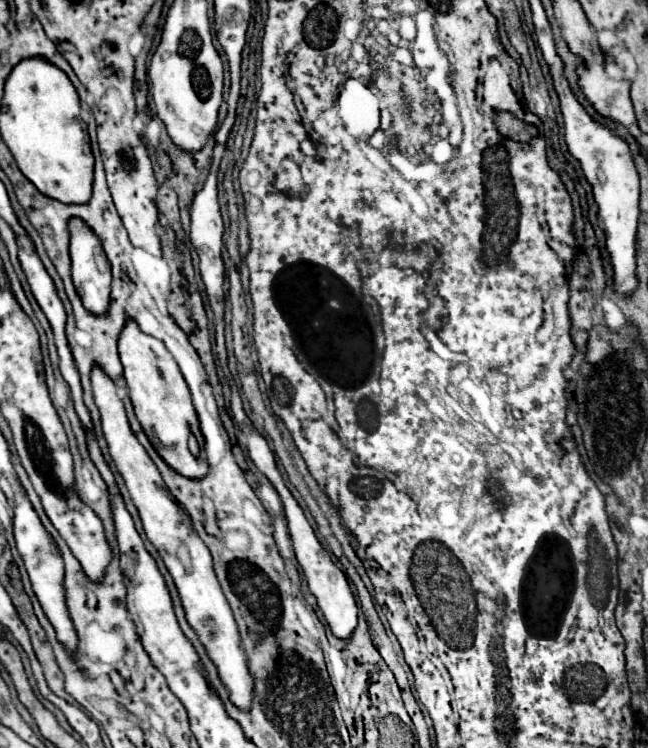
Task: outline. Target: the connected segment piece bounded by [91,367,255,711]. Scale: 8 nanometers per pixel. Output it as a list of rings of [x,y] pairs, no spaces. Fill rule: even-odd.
[[[95,367],[91,373],[91,387],[93,387],[95,403],[101,413],[101,425],[103,425],[105,441],[109,445],[109,455],[113,457],[113,463],[115,463],[117,471],[121,473],[121,477],[129,489],[129,495],[139,511],[147,539],[155,545],[155,549],[159,551],[159,555],[165,561],[167,571],[171,573],[171,577],[175,581],[175,587],[181,597],[181,605],[185,609],[187,623],[197,633],[201,645],[207,651],[207,657],[217,667],[219,679],[225,685],[225,689],[229,691],[231,703],[241,711],[251,711],[253,695],[255,695],[253,693],[255,691],[255,677],[249,669],[247,655],[241,647],[241,637],[239,637],[239,629],[233,619],[231,607],[229,607],[229,603],[221,591],[221,585],[215,577],[211,553],[205,547],[205,543],[201,541],[201,537],[193,531],[193,523],[191,523],[187,511],[183,507],[179,507],[173,501],[173,497],[169,495],[169,491],[159,475],[159,469],[155,467],[151,457],[147,455],[147,451],[141,447],[141,443],[137,441],[137,437],[133,435],[133,431],[127,423],[125,409],[123,409],[123,403],[117,395],[113,381],[99,367]]]

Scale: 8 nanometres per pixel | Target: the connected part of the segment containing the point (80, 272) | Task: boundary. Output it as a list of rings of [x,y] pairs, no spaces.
[[[71,219],[69,221],[71,229],[71,273],[73,273],[73,285],[85,305],[85,309],[93,315],[105,315],[109,311],[109,301],[111,301],[111,265],[103,253],[103,247],[95,233],[81,221],[81,219]]]

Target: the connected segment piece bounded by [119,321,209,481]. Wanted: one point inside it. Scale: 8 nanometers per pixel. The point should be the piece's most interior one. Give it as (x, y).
(161, 399)

